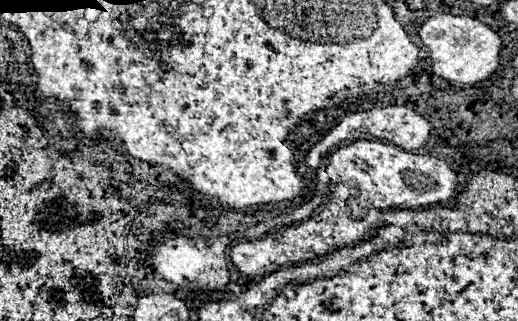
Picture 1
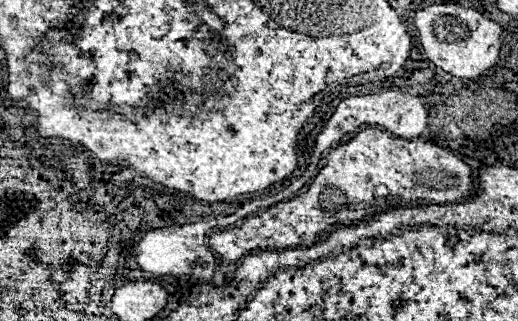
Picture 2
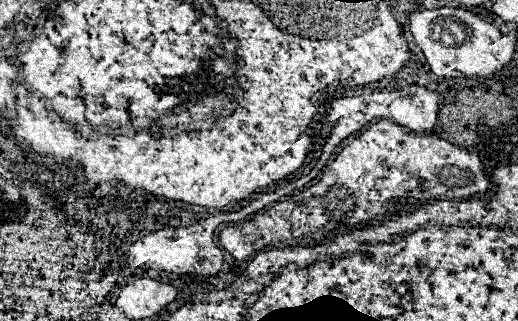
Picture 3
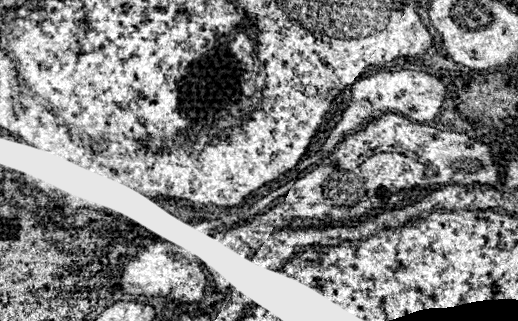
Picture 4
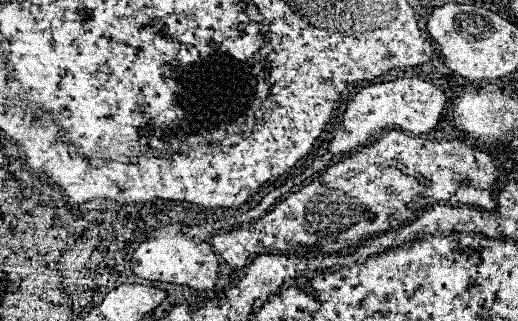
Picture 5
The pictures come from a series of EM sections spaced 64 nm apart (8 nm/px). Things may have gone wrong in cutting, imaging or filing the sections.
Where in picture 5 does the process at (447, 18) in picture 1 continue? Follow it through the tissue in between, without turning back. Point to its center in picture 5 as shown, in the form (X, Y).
(476, 44)

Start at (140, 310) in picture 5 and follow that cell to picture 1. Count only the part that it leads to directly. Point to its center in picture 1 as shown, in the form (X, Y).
(150, 311)

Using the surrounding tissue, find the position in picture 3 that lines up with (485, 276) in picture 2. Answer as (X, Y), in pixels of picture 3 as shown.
(492, 272)

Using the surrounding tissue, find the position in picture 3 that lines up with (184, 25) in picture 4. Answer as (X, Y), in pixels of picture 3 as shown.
(173, 35)

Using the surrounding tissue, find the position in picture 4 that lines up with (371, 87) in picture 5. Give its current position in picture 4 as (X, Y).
(379, 73)

